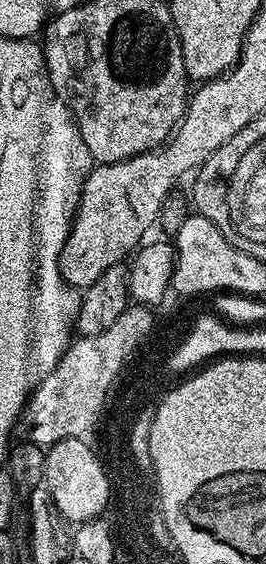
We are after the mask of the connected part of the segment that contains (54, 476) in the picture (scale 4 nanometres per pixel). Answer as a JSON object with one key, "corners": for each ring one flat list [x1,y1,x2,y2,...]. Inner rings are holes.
{"corners":[[79,438,60,440,58,444,48,445,45,452,44,487,48,488,55,506,74,525,96,520,105,507,111,504,109,476,97,469,98,460,93,460,89,451,81,448]]}

